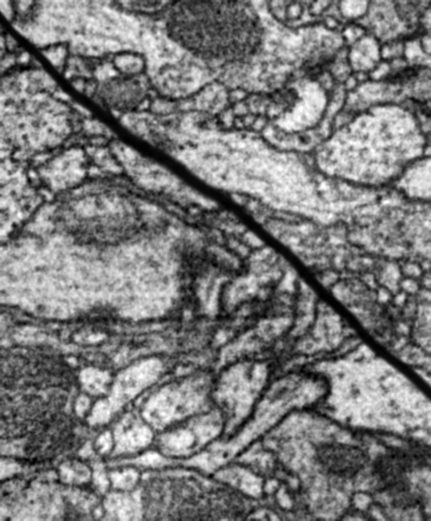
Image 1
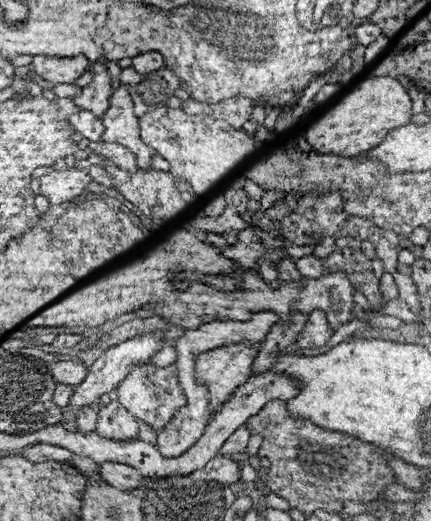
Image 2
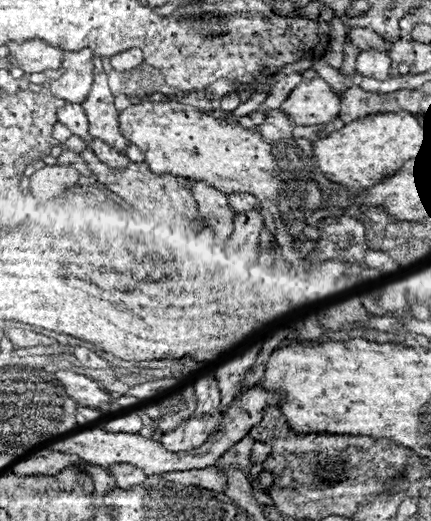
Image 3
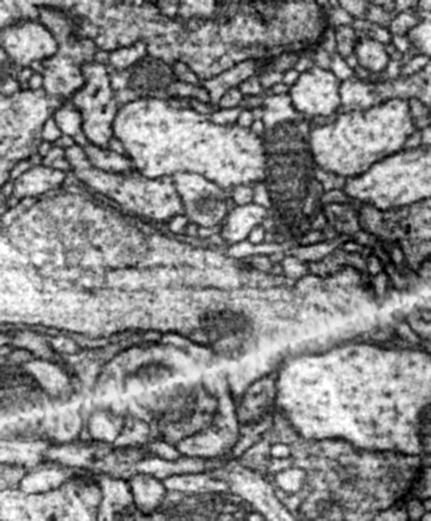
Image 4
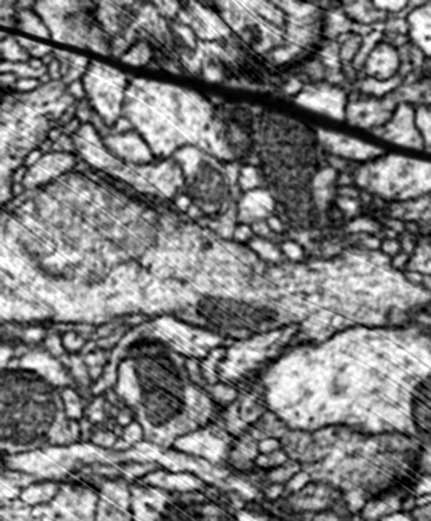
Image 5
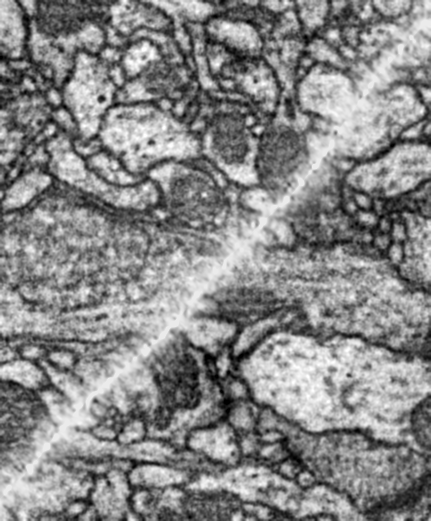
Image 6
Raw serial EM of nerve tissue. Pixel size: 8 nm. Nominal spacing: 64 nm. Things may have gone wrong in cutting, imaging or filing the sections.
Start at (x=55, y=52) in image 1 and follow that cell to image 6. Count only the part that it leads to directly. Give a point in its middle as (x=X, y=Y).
(x=8, y=24)

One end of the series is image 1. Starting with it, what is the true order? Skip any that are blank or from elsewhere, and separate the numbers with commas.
1, 2, 3, 4, 5, 6

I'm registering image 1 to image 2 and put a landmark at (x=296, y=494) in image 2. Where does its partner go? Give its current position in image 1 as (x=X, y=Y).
(x=321, y=504)

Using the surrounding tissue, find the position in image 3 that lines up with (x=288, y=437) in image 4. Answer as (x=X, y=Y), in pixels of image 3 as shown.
(x=270, y=432)

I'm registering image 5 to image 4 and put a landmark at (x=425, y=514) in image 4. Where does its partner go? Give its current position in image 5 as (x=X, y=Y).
(x=419, y=497)

